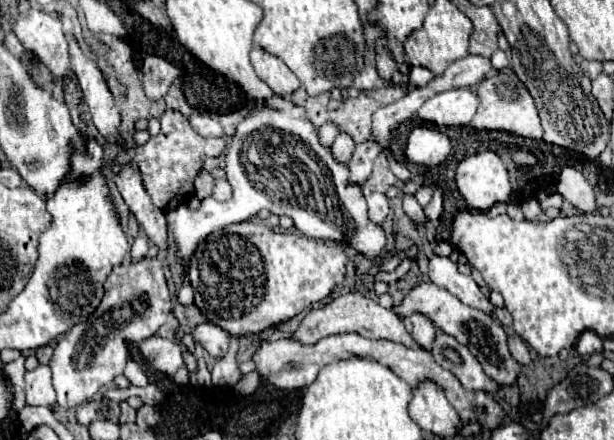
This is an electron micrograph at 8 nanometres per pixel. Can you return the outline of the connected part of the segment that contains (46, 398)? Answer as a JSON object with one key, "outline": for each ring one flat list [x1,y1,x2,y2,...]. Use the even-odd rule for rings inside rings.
{"outline":[[37,366,35,370,25,374,25,392,27,404,31,406,53,406,55,404,55,388,51,384,51,368]]}

